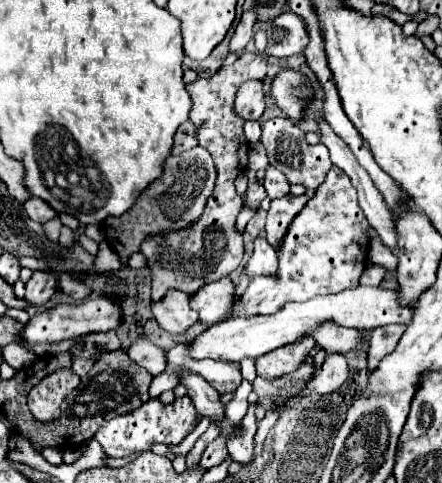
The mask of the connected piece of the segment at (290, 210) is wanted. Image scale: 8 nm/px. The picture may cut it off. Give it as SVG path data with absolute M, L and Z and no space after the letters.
M287 194L283 198L271 200L271 208L267 212L267 224L265 224L267 240L269 240L271 246L277 246L281 242L281 238L287 232L287 226L291 224L291 220L295 218L295 214L305 206L307 200L309 198L305 194L303 196Z

